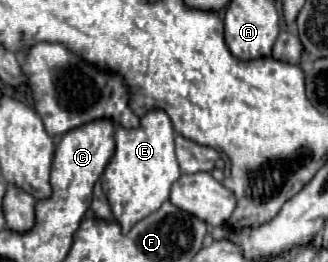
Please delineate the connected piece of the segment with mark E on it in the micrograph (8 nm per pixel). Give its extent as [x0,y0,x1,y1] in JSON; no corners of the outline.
[100,110,180,234]

